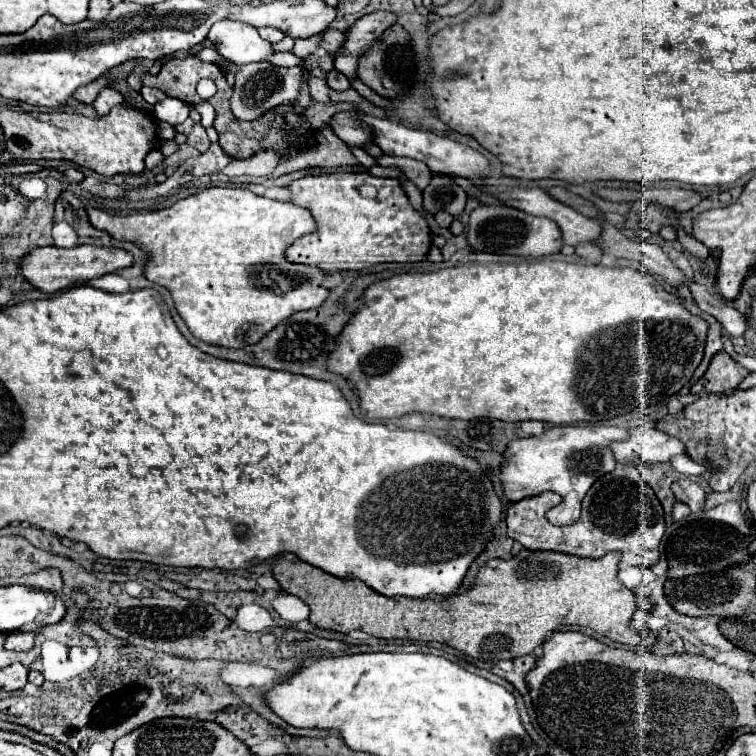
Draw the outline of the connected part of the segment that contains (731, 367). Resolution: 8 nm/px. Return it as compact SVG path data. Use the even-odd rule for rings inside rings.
M719 352L715 354L715 358L709 364L709 370L705 372L705 376L691 388L691 392L695 394L725 394L731 392L733 388L739 386L739 382L747 376L749 372L745 368L741 368L727 352Z

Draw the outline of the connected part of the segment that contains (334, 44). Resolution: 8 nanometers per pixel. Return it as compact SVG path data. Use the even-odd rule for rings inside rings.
M327 28L327 30L323 32L321 48L325 48L325 50L333 56L333 54L339 54L339 50L343 48L343 42L345 42L345 34L343 34L343 32Z

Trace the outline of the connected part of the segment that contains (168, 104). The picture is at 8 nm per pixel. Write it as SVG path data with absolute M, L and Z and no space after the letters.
M165 98L163 102L155 104L155 108L153 108L153 112L159 120L169 122L173 126L181 124L189 116L189 110L191 110L191 106L187 102L181 102L175 98Z

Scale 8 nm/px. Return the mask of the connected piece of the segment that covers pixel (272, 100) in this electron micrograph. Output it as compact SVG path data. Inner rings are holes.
M227 62L227 68L237 72L233 96L229 102L231 102L231 112L239 120L255 120L263 112L267 112L279 104L295 102L299 98L299 88L305 82L303 74L307 74L307 70L303 66L281 68L281 66L273 66L269 62L253 62L249 66L235 66L235 64Z

